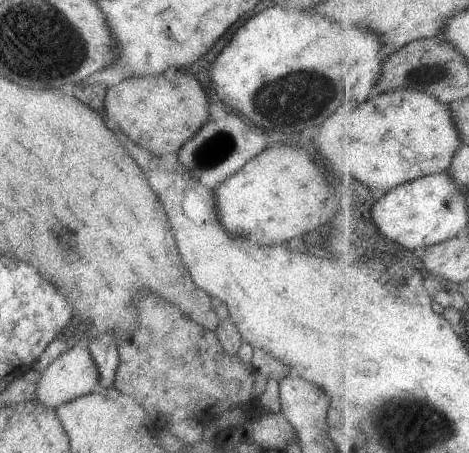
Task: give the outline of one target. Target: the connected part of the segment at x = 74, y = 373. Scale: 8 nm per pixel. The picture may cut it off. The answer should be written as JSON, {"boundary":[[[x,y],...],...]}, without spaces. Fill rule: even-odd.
{"boundary":[[[75,343],[69,346],[65,351],[59,353],[45,369],[42,369],[40,374],[41,377],[39,377],[37,387],[35,387],[35,401],[49,409],[55,409],[63,403],[81,397],[81,395],[99,393],[102,390],[98,382],[97,366],[86,344]]]}

